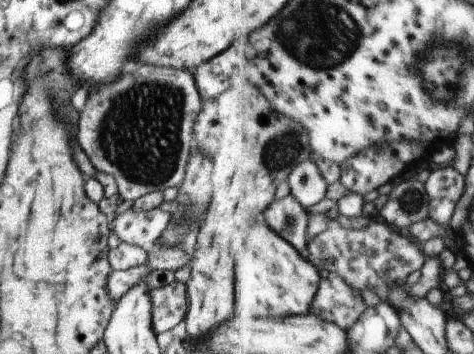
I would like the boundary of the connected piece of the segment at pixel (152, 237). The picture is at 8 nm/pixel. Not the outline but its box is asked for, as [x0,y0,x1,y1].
[110,206,169,253]

